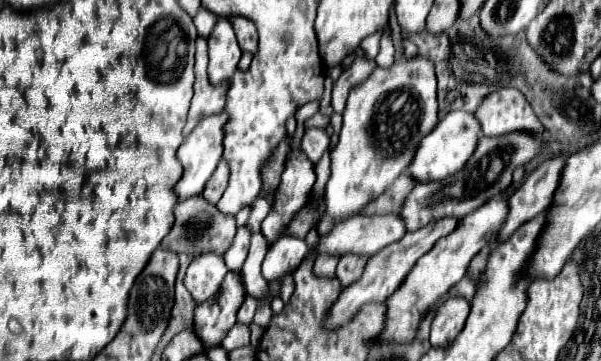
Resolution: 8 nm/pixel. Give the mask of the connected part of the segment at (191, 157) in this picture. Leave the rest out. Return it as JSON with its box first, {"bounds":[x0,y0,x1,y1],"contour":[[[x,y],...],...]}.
{"bounds":[175,113,225,201],"contour":[[[225,113],[201,119],[201,123],[193,129],[193,133],[179,147],[177,159],[181,161],[181,165],[185,169],[183,177],[175,185],[175,193],[177,193],[179,201],[185,201],[185,199],[189,199],[193,195],[203,193],[203,187],[205,187],[207,179],[213,175],[213,171],[215,171],[215,167],[217,167],[217,163],[219,163],[219,159],[223,155],[223,123],[225,123]]]}

